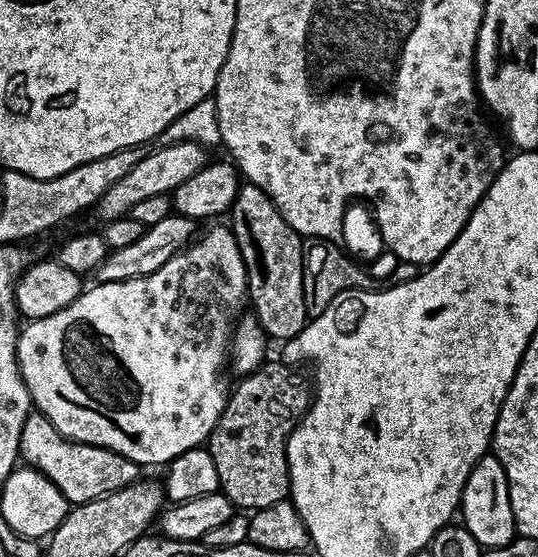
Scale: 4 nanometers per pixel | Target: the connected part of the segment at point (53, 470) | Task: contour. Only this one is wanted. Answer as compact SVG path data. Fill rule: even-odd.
M38 411L28 413L25 419L19 440L19 456L30 468L48 477L72 506L95 501L141 477L141 466L136 461L129 461L112 449L103 449L100 445L86 445L62 437L46 415Z

